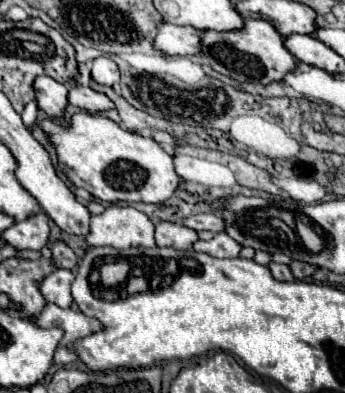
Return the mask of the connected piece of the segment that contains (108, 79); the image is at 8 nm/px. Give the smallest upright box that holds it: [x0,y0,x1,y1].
[92,56,120,86]

